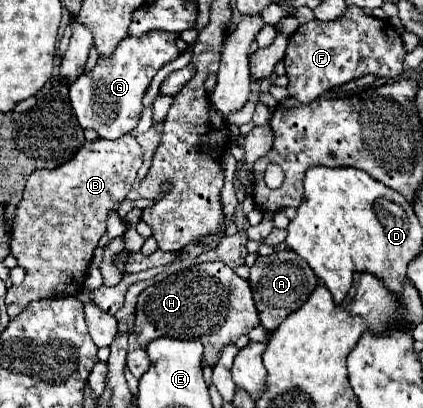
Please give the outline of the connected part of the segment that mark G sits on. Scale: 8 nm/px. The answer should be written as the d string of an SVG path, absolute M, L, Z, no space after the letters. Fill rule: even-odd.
M151 30L139 38L129 36L119 44L113 56L99 58L97 66L89 74L79 76L79 80L69 86L69 100L81 128L95 130L99 138L107 140L117 140L129 134L141 118L141 98L149 82L163 64L179 56L175 38L177 36L171 32L159 30Z

